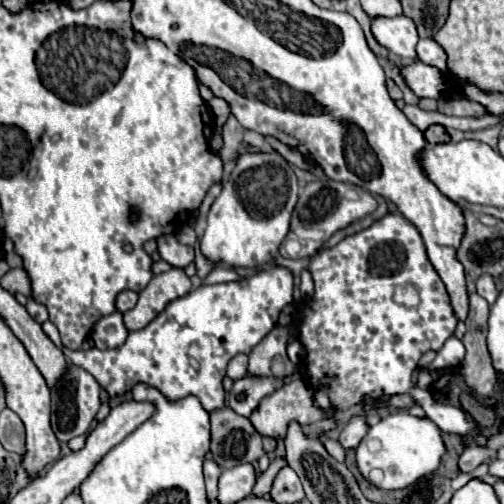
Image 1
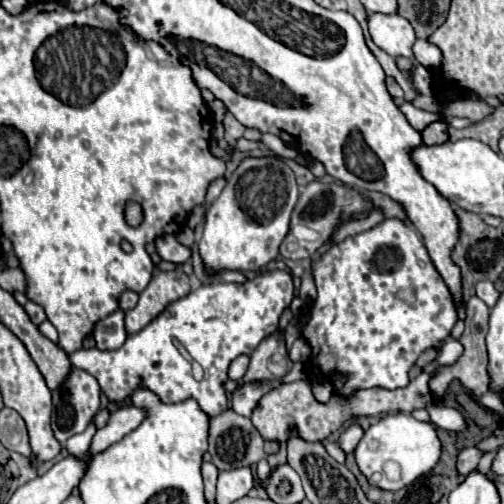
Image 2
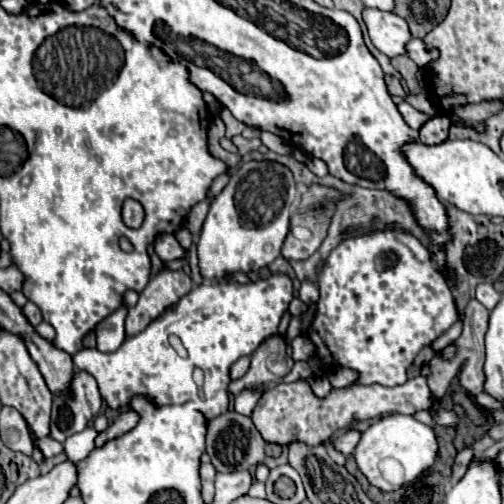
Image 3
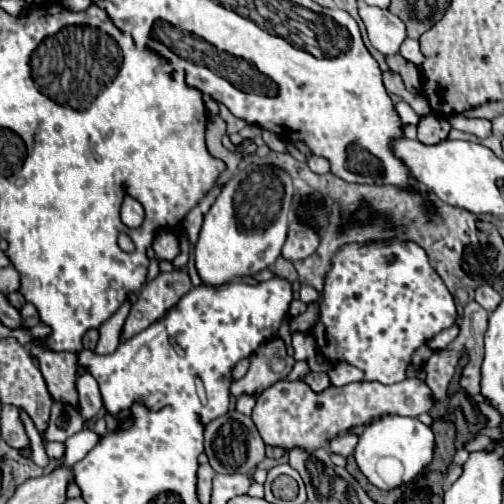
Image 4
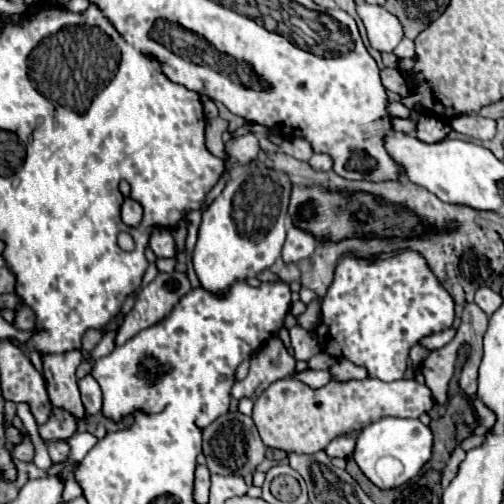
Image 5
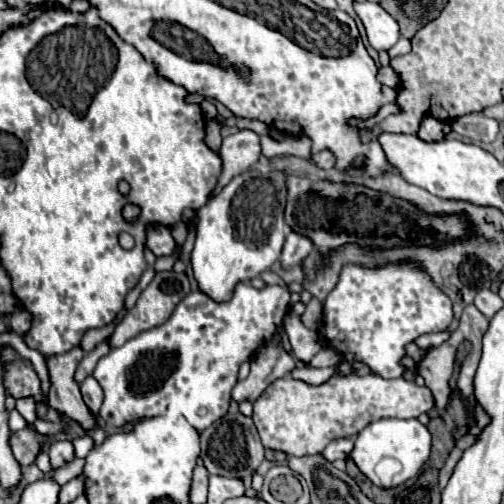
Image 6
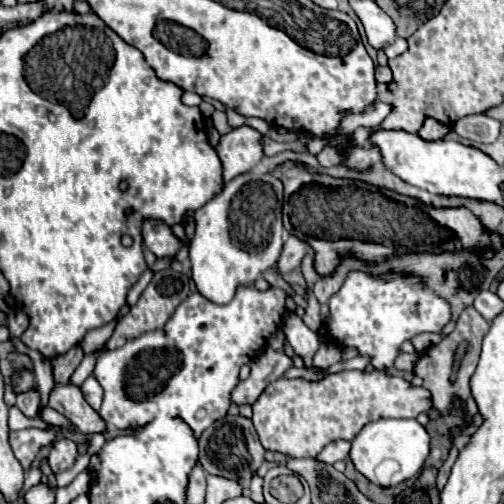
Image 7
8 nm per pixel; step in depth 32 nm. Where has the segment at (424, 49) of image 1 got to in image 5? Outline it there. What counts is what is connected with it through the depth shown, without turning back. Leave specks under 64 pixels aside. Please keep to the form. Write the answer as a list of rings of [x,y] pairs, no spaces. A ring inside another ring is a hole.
[[[404,38],[404,40],[400,40],[400,44],[396,46],[396,52],[392,52],[394,56],[406,56],[406,58],[412,58],[414,56],[414,42],[412,40],[408,40],[408,38]]]

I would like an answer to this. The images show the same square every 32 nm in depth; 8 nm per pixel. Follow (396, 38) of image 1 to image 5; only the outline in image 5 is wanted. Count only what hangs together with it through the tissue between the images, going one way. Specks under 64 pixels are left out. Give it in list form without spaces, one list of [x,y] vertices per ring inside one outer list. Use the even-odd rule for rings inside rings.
[[[358,4],[356,12],[360,20],[366,26],[370,46],[378,52],[392,52],[396,44],[402,40],[402,24],[396,16],[392,16],[388,10],[384,10],[378,4]]]

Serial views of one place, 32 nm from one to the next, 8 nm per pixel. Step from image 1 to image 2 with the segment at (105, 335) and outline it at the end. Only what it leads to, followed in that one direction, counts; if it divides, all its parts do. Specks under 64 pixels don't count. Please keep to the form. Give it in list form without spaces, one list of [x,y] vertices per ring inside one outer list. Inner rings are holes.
[[[116,310],[104,320],[100,320],[94,328],[94,340],[100,350],[116,350],[124,344],[126,340],[126,330],[124,330],[124,312]]]

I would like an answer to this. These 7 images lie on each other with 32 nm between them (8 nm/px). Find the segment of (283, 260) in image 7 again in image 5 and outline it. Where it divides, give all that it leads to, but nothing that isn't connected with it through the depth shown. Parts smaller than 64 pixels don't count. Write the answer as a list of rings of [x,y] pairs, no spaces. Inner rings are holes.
[[[288,224],[288,236],[286,236],[286,242],[282,248],[284,264],[296,264],[296,262],[308,258],[314,252],[314,248],[316,248],[316,240],[310,234]]]

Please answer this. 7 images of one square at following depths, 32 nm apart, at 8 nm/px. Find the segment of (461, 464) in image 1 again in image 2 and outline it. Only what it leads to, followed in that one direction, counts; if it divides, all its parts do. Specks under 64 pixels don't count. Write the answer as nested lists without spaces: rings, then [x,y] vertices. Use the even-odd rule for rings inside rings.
[[[464,448],[460,450],[458,454],[458,460],[456,460],[456,474],[460,476],[466,476],[468,472],[472,472],[476,466],[478,466],[478,460],[480,460],[482,452],[478,448]]]

